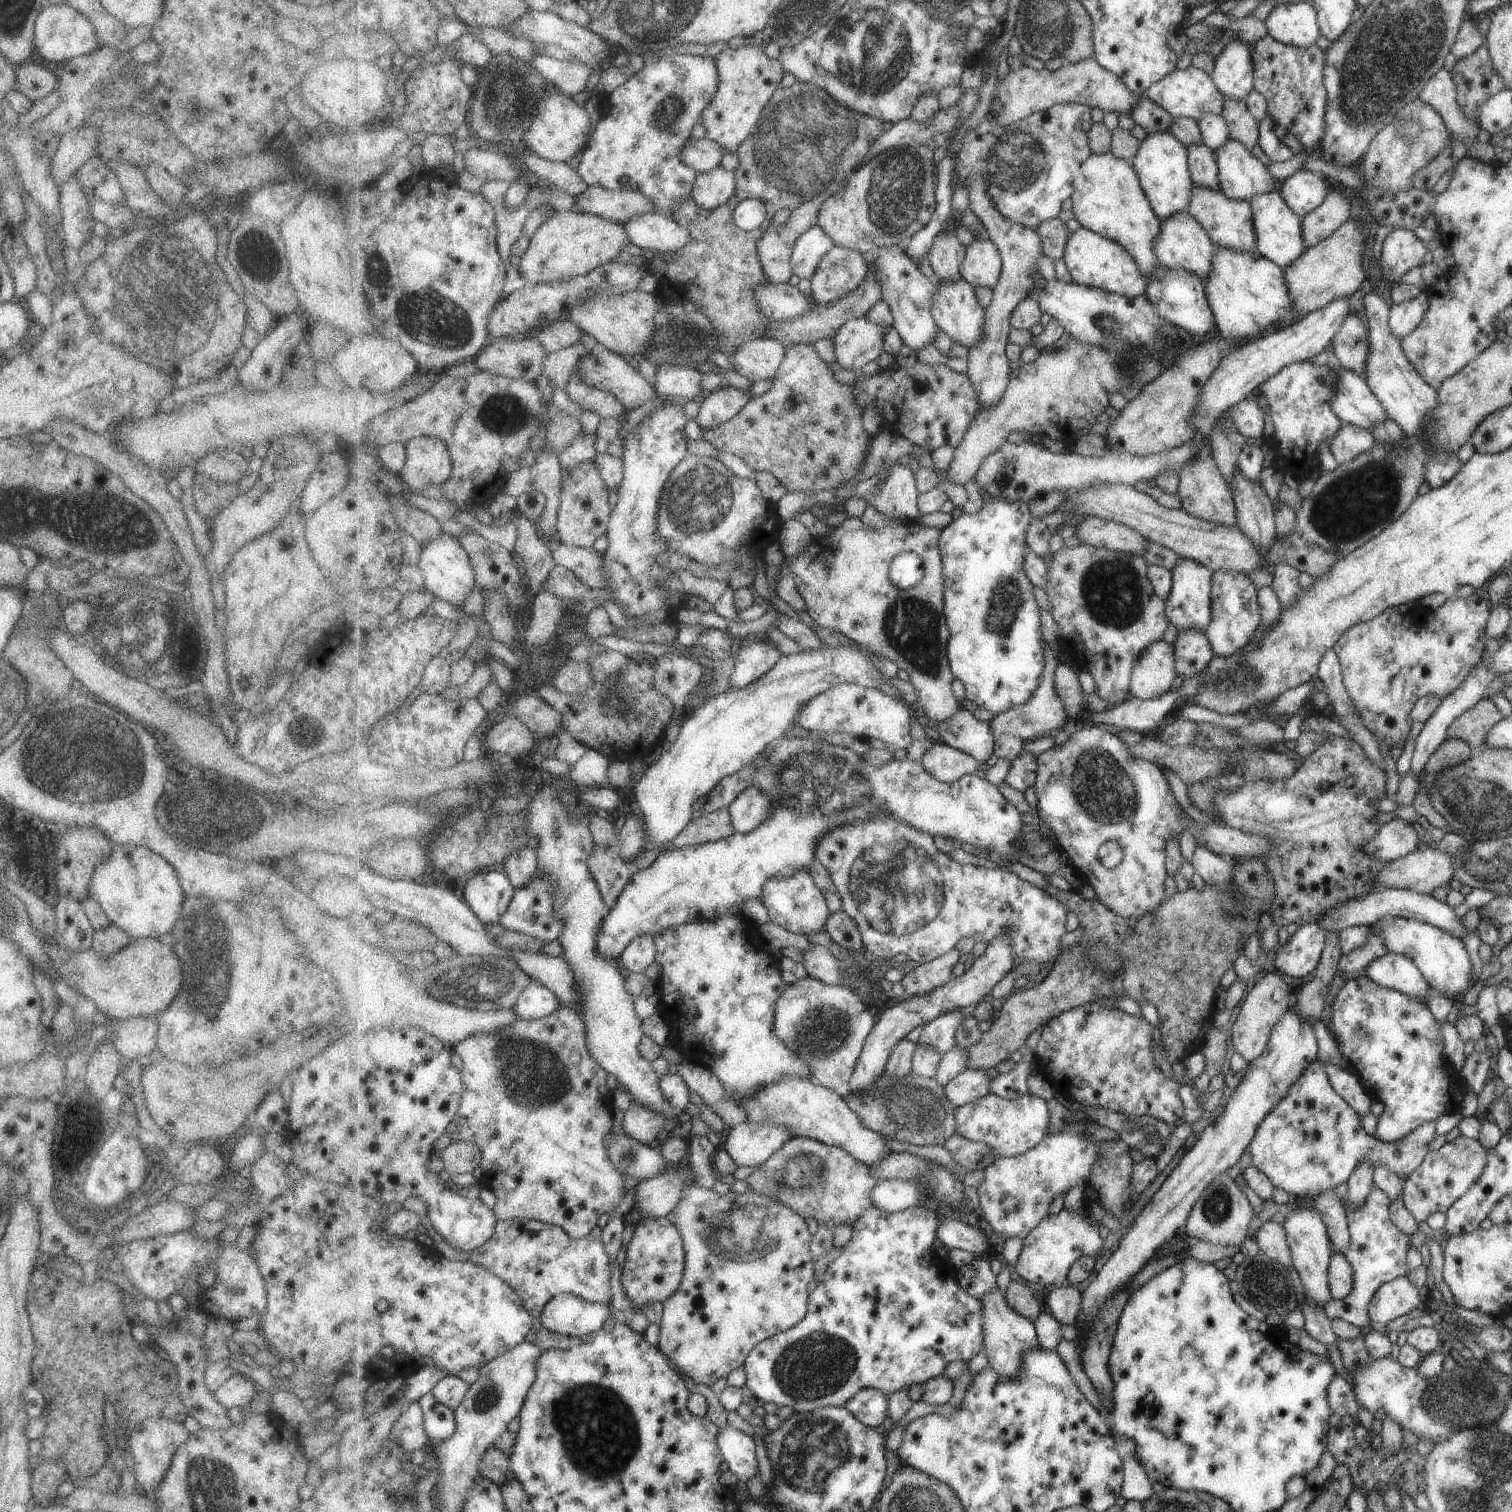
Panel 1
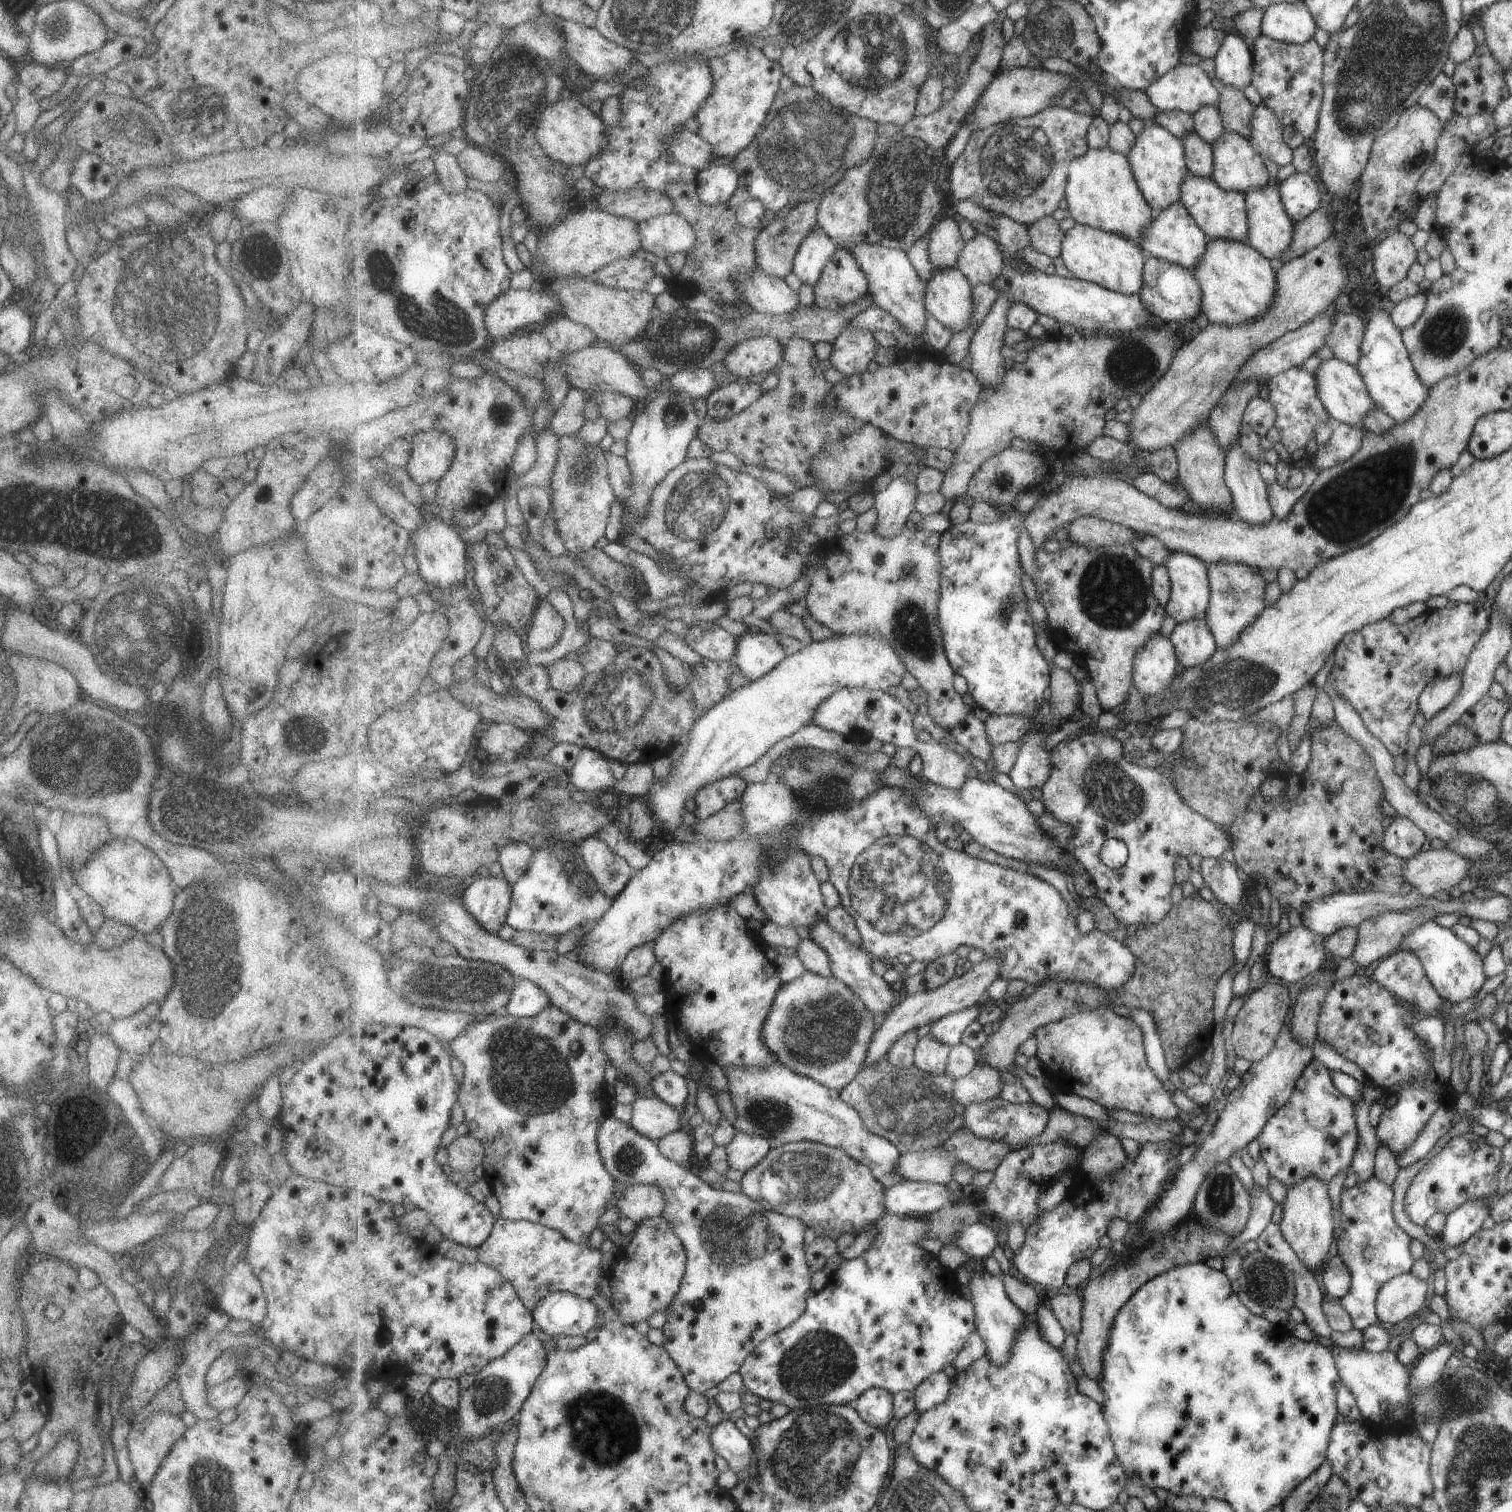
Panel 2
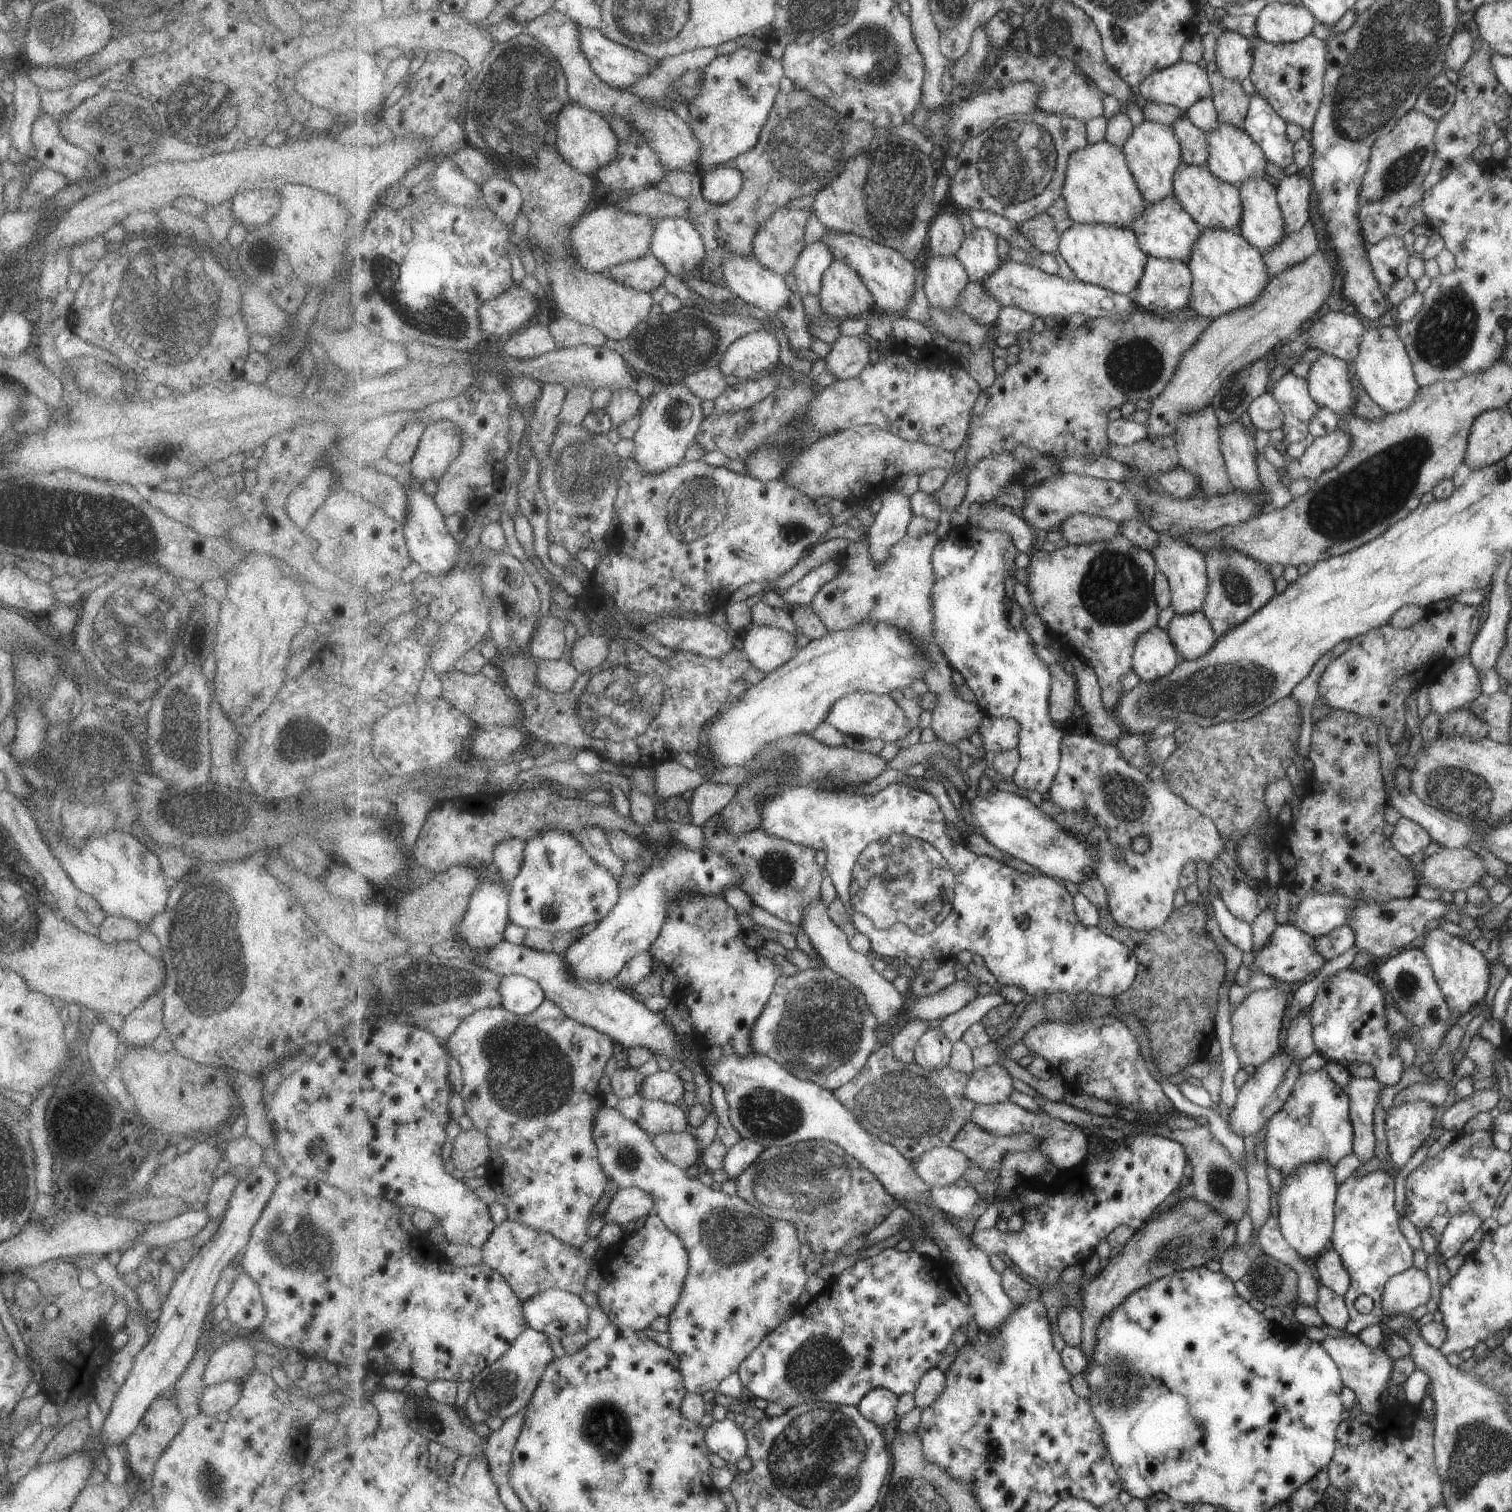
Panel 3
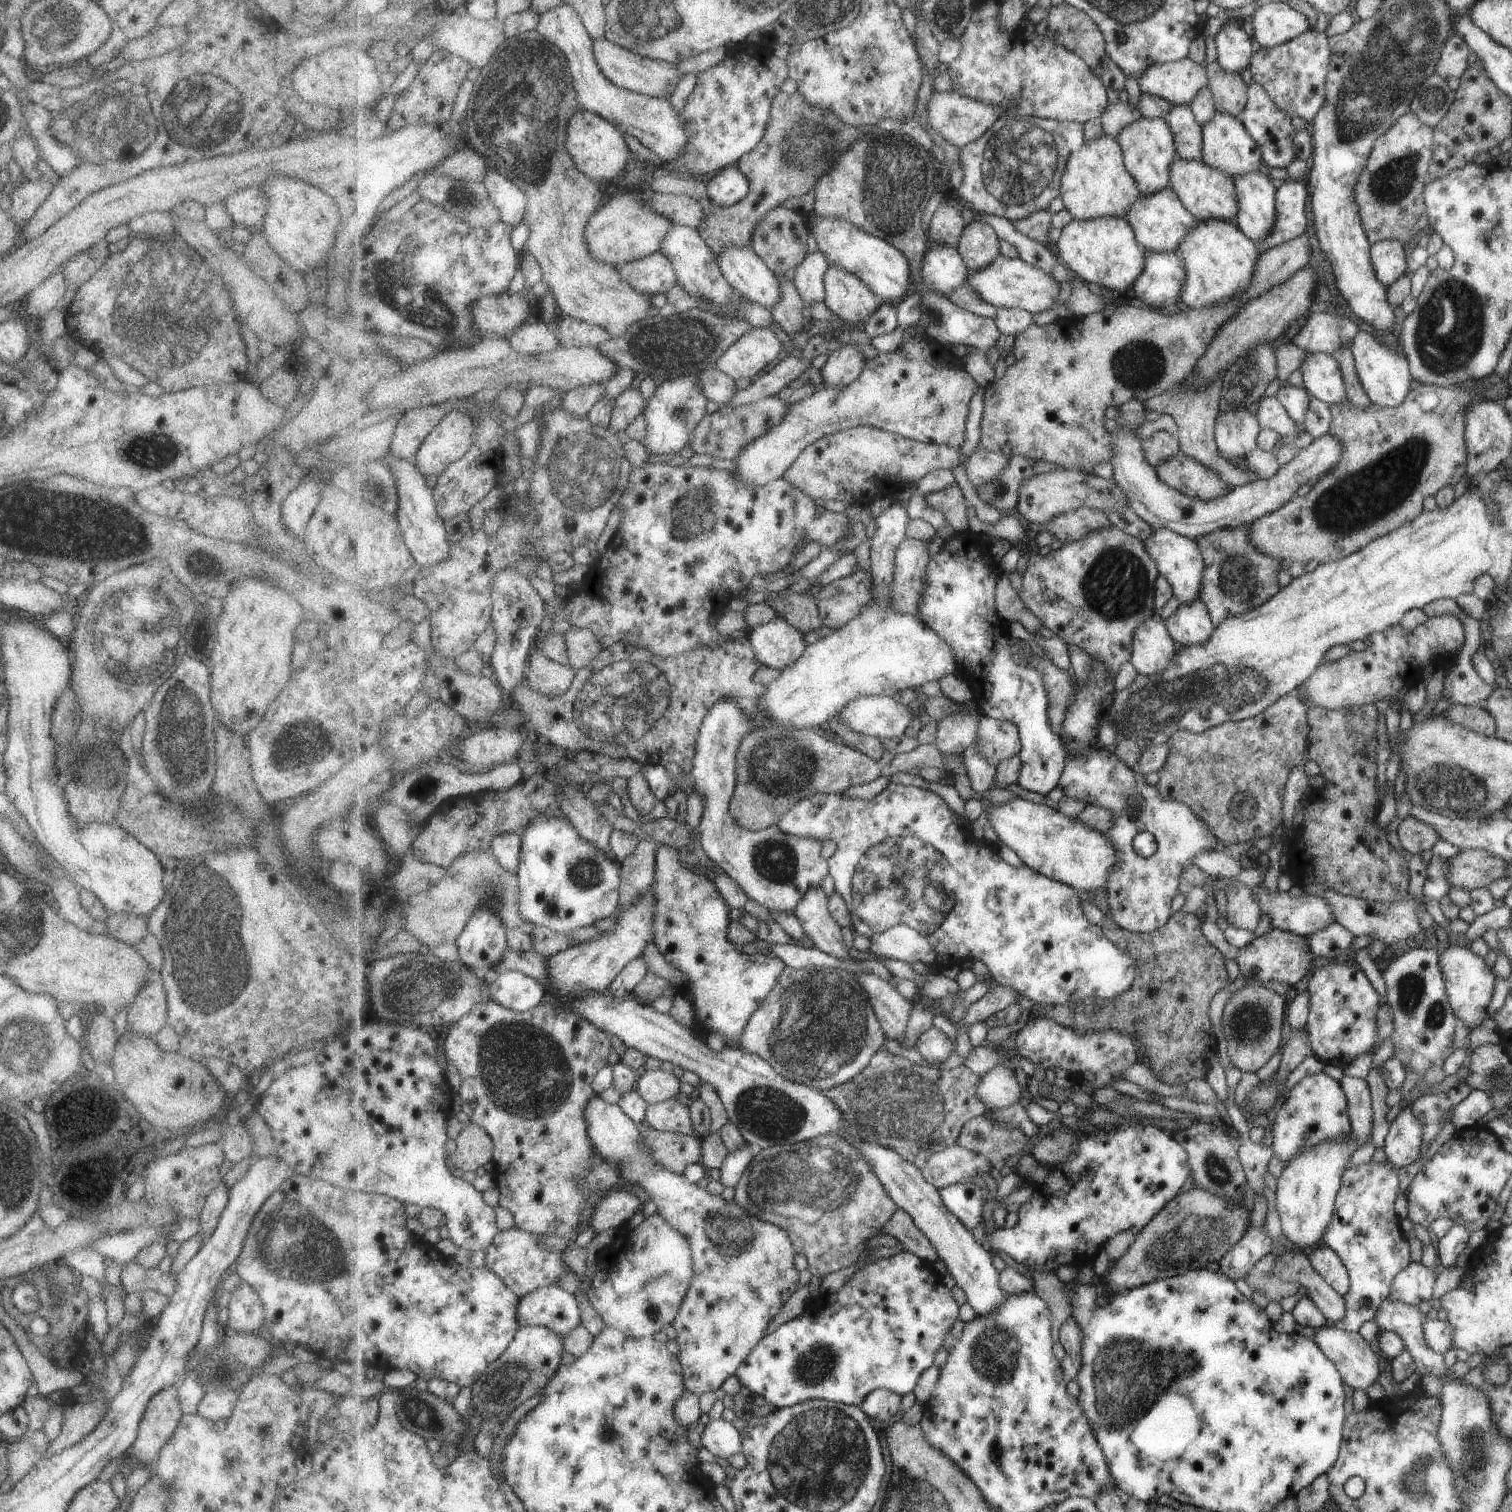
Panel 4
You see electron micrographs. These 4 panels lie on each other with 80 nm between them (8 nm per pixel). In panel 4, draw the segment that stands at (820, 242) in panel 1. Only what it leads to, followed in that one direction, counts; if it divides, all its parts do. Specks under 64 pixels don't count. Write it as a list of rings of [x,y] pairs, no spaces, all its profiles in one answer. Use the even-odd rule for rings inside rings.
[[[822,250],[810,252],[807,259],[797,267],[794,279],[798,285],[806,304],[806,314],[812,318],[810,306],[815,303],[824,303],[827,300],[826,277],[833,267],[829,256]]]

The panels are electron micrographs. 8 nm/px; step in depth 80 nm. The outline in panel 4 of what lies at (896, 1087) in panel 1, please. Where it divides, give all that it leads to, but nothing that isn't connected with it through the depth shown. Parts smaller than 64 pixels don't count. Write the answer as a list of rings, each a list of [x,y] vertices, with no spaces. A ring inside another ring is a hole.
[[[882,1049],[876,1056],[873,1058],[873,1062],[870,1063],[868,1068],[865,1068],[858,1076],[855,1076],[852,1080],[849,1080],[847,1083],[841,1084],[840,1086],[834,1087],[829,1091],[824,1093],[828,1095],[836,1104],[843,1110],[848,1122],[853,1123],[853,1126],[850,1128],[851,1133],[854,1134],[853,1138],[862,1139],[874,1144],[884,1145],[885,1147],[893,1148],[897,1150],[906,1160],[913,1162],[914,1164],[923,1164],[928,1162],[929,1159],[932,1159],[934,1155],[937,1155],[939,1152],[945,1151],[947,1148],[953,1147],[958,1144],[965,1126],[976,1117],[980,1115],[986,1115],[989,1106],[985,1103],[985,1100],[982,1100],[982,1097],[979,1095],[979,1085],[981,1084],[983,1075],[979,1075],[977,1072],[974,1072],[968,1065],[960,1065],[955,1069],[939,1070],[938,1068],[933,1068],[930,1066],[921,1066],[920,1064],[914,1063],[912,1060],[906,1058],[897,1058],[892,1056],[890,1052],[887,1052]]]

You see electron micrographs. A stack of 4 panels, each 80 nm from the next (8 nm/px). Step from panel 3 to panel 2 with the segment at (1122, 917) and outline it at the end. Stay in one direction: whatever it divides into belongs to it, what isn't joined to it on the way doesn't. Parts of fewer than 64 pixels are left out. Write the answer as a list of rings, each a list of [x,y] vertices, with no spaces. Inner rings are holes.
[[[1097,730],[1073,739],[1065,738],[1053,750],[1053,776],[1042,790],[1047,812],[1078,829],[1078,836],[1066,849],[1092,874],[1100,898],[1111,906],[1120,920],[1131,925],[1157,925],[1169,914],[1173,908],[1170,894],[1176,883],[1174,871],[1178,857],[1199,854],[1203,858],[1218,858],[1233,843],[1226,829],[1189,807],[1167,773],[1130,762],[1124,743],[1114,740],[1112,731]],[[1110,839],[1128,843],[1131,853],[1126,866],[1113,869],[1104,862],[1102,850]]]

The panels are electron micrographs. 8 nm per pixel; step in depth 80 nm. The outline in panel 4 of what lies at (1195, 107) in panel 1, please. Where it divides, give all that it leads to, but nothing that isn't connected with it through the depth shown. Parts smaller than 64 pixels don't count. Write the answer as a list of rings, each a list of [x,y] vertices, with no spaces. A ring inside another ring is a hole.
[[[1191,59],[1177,60],[1169,63],[1153,64],[1141,76],[1144,93],[1150,93],[1174,105],[1190,105],[1201,88],[1209,86],[1208,70]]]

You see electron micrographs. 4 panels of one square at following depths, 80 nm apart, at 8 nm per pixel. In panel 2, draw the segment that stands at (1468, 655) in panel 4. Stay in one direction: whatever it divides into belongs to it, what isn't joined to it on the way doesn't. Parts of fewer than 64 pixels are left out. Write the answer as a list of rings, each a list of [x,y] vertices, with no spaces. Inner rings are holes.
[[[1452,673],[1446,678],[1436,678],[1434,682],[1429,682],[1419,696],[1419,710],[1430,720],[1441,710],[1444,710],[1461,689],[1463,679],[1460,673]]]

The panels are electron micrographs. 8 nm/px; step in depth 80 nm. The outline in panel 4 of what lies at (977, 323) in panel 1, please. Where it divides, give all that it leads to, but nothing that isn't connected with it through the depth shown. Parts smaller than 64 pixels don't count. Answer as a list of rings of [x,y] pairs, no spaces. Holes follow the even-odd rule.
[[[932,241],[925,256],[923,275],[927,283],[940,294],[950,294],[967,283],[971,268],[960,247]]]

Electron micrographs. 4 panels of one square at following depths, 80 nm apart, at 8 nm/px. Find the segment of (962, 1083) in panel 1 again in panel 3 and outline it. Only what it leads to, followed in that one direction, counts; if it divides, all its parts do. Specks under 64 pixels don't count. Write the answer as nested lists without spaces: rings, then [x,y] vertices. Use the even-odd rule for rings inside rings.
[[[1002,1063],[978,1069],[970,1079],[966,1098],[980,1105],[1007,1103],[1015,1093],[1014,1077]]]

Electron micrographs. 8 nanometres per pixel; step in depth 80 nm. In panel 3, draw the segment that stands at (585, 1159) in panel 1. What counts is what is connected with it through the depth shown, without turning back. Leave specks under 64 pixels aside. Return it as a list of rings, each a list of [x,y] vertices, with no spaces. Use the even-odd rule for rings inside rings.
[[[546,999],[544,1004],[529,1015],[519,1015],[508,1010],[503,1004],[497,1007],[488,1007],[475,1012],[472,1016],[463,1019],[463,1023],[458,1030],[447,1041],[447,1046],[451,1048],[451,1054],[460,1062],[464,1074],[463,1090],[460,1093],[464,1098],[466,1113],[473,1121],[477,1129],[485,1132],[491,1140],[493,1155],[488,1162],[488,1171],[486,1172],[485,1182],[492,1185],[498,1193],[497,1202],[501,1202],[508,1207],[508,1218],[513,1221],[531,1226],[532,1228],[546,1231],[557,1236],[561,1241],[580,1248],[588,1242],[588,1226],[590,1226],[590,1216],[594,1216],[592,1210],[602,1209],[599,1206],[600,1200],[607,1201],[606,1186],[610,1180],[605,1172],[605,1166],[602,1164],[599,1155],[599,1146],[595,1137],[595,1128],[597,1126],[597,1114],[605,1106],[605,1095],[598,1090],[602,1076],[606,1074],[606,1068],[610,1064],[610,1058],[614,1056],[614,1046],[616,1040],[613,1036],[582,1024],[579,1020],[571,1017],[558,1003]]]

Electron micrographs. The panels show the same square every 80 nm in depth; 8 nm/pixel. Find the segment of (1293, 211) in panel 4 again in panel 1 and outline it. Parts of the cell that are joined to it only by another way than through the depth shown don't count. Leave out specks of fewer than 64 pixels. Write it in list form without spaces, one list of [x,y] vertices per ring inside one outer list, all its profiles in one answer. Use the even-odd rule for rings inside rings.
[[[1298,169],[1289,176],[1282,184],[1280,192],[1286,204],[1303,218],[1316,207],[1320,207],[1328,194],[1326,184],[1306,169]]]

